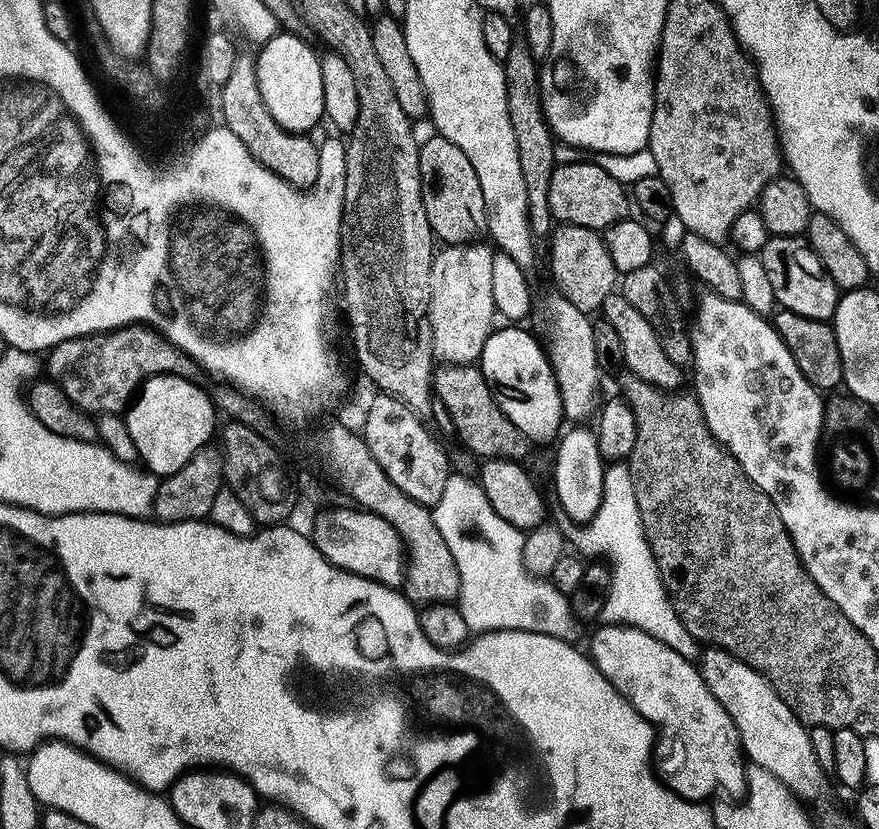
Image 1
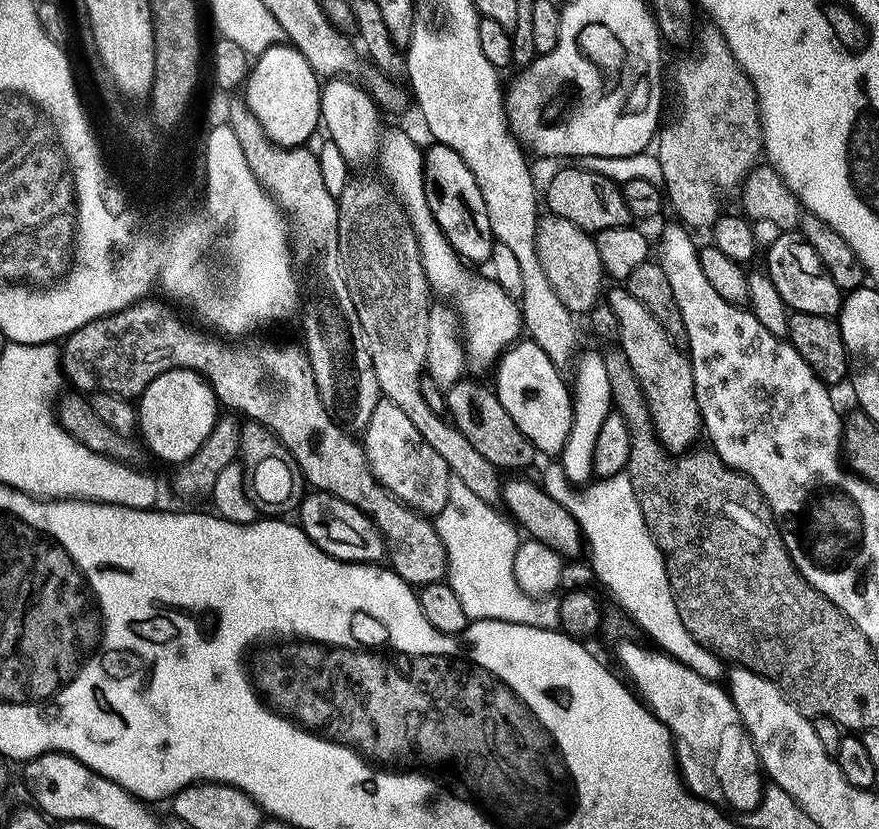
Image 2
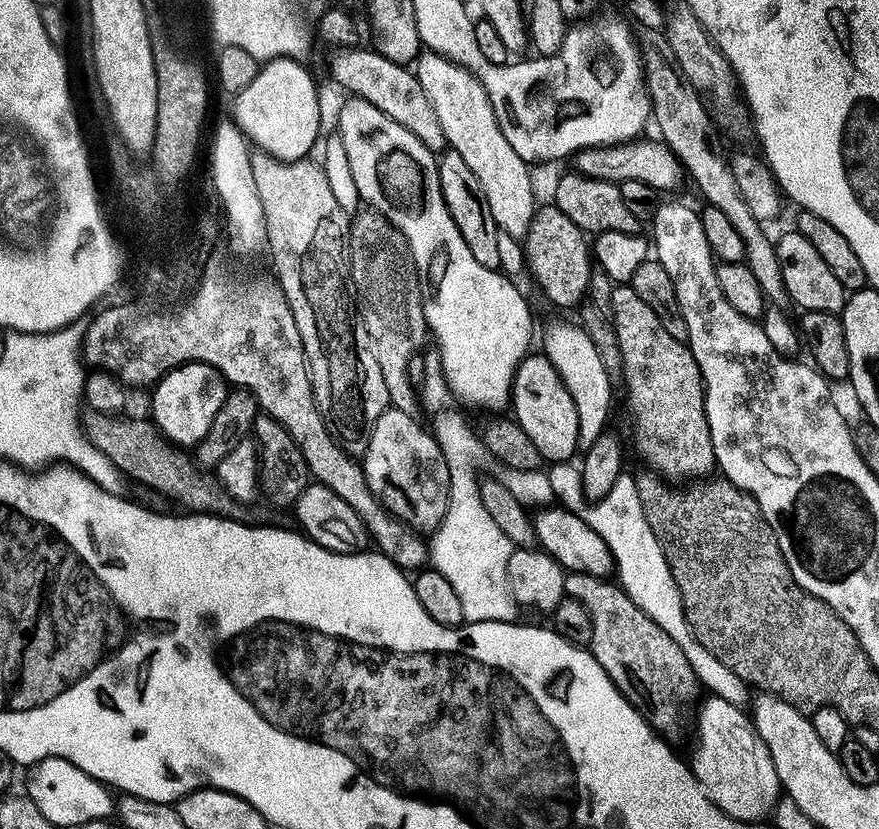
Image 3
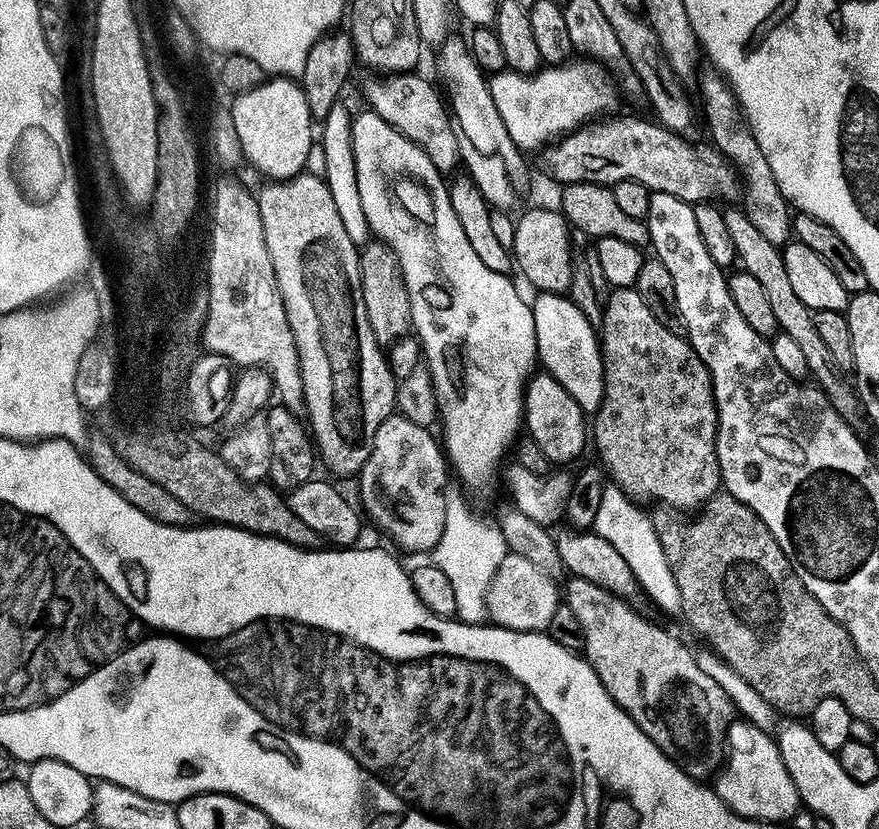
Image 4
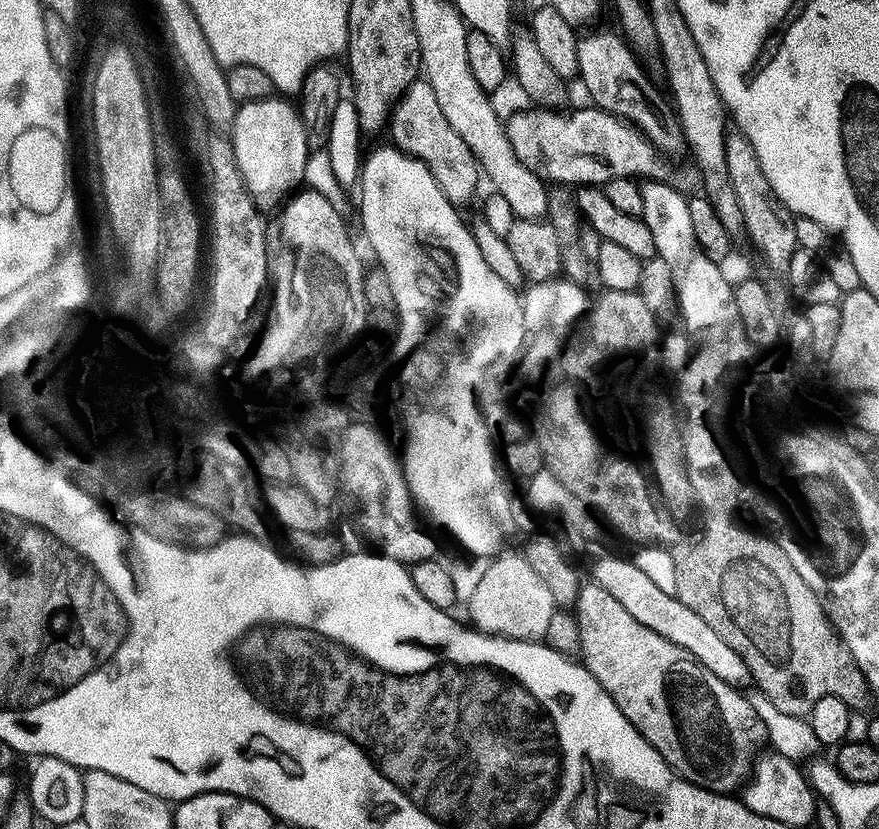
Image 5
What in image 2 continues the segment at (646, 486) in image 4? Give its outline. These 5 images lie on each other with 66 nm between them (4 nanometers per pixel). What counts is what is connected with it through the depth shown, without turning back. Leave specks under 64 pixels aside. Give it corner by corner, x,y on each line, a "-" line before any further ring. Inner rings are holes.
614,287
616,288
607,291
606,303
618,317
618,344
626,354
644,397
647,398
656,435
669,452
679,454
687,451
697,443
696,438
699,435
701,437
703,429
703,420
694,394
691,360
676,347
662,329
661,323
646,310
646,306
629,294
627,287

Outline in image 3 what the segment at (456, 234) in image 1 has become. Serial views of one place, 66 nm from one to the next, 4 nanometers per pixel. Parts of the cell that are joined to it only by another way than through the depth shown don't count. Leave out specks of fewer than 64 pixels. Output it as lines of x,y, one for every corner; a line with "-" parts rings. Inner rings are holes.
451,150
439,153
436,170
446,210
450,212
454,226
458,226
458,234
462,234
466,246
470,246
470,254
474,254
474,258
478,258
482,266
499,269
498,238
496,237
498,229
494,222
494,214
490,214
490,206
486,206
486,194
482,194
482,186
478,186
478,178
474,178
474,170
466,166
462,154

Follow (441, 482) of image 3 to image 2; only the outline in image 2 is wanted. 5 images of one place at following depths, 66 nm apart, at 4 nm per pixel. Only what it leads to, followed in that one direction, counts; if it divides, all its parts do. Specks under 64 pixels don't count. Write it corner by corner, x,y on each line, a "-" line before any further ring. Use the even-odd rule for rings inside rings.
381,399
370,414
370,422
363,430
362,445
369,468
376,482
408,508
428,518
435,517
446,504
452,476
446,462
418,429
406,418
406,413
394,402

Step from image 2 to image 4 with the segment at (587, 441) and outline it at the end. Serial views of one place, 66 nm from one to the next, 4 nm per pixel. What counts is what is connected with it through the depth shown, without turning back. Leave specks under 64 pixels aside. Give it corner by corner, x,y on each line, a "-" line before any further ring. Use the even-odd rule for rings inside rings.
539,293
533,299
537,359
541,367
555,378
586,414
594,414
605,393
601,343
595,328
578,310
571,297
563,293

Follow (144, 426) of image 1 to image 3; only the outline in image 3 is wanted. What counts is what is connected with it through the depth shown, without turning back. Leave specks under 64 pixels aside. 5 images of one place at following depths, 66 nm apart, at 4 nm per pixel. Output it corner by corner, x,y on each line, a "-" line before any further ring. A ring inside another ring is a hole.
193,362
171,368
156,381
152,392
150,419
171,443
188,450
200,443
200,439
215,422
218,410
224,404
229,389
220,371
208,364

